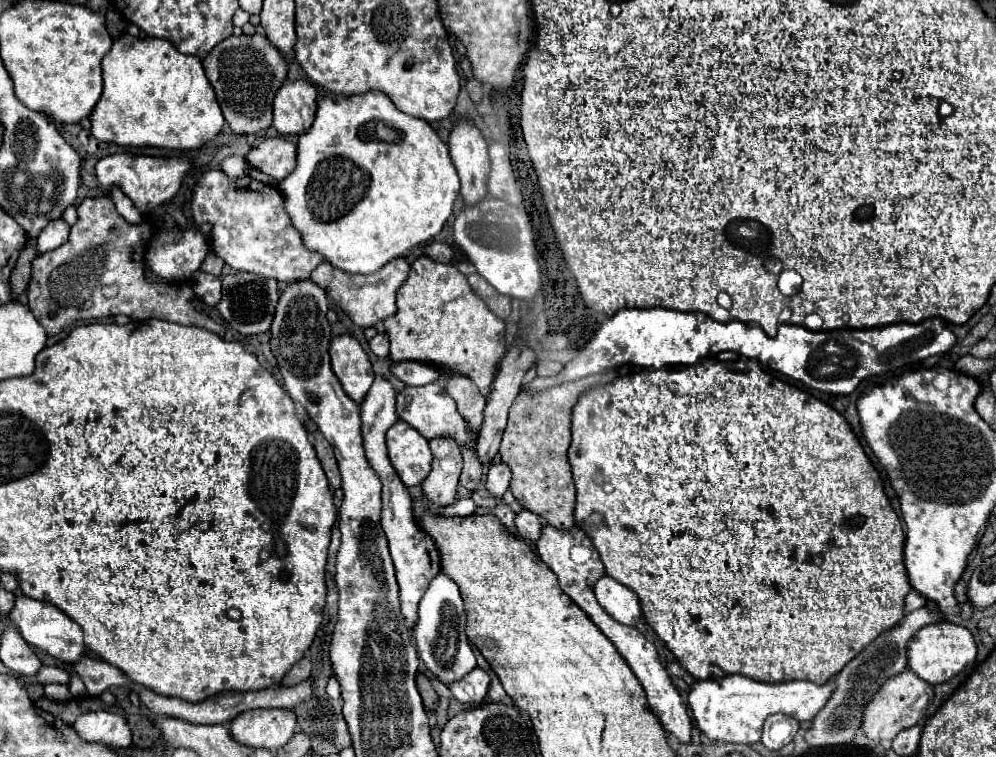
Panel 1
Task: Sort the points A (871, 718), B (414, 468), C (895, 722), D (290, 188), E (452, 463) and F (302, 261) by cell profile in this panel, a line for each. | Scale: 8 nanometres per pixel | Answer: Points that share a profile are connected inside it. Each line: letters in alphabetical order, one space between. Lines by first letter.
A C
B
D
E
F

